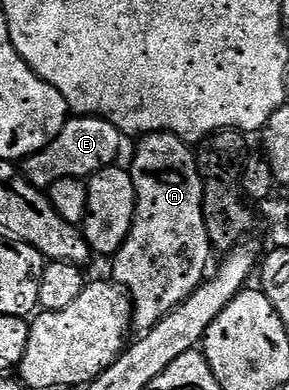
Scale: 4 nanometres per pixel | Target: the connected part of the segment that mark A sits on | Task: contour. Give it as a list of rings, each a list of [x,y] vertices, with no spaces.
[[[149,134],[140,142],[143,143],[136,148],[135,159],[129,163],[135,189],[135,219],[125,244],[113,255],[113,282],[125,291],[126,297],[127,294],[131,297],[129,310],[133,315],[134,329],[136,326],[139,332],[146,332],[152,330],[173,308],[183,303],[198,286],[203,285],[208,273],[207,261],[213,255],[213,247],[203,219],[205,178],[204,175],[199,175],[201,167],[196,151],[172,134]]]

